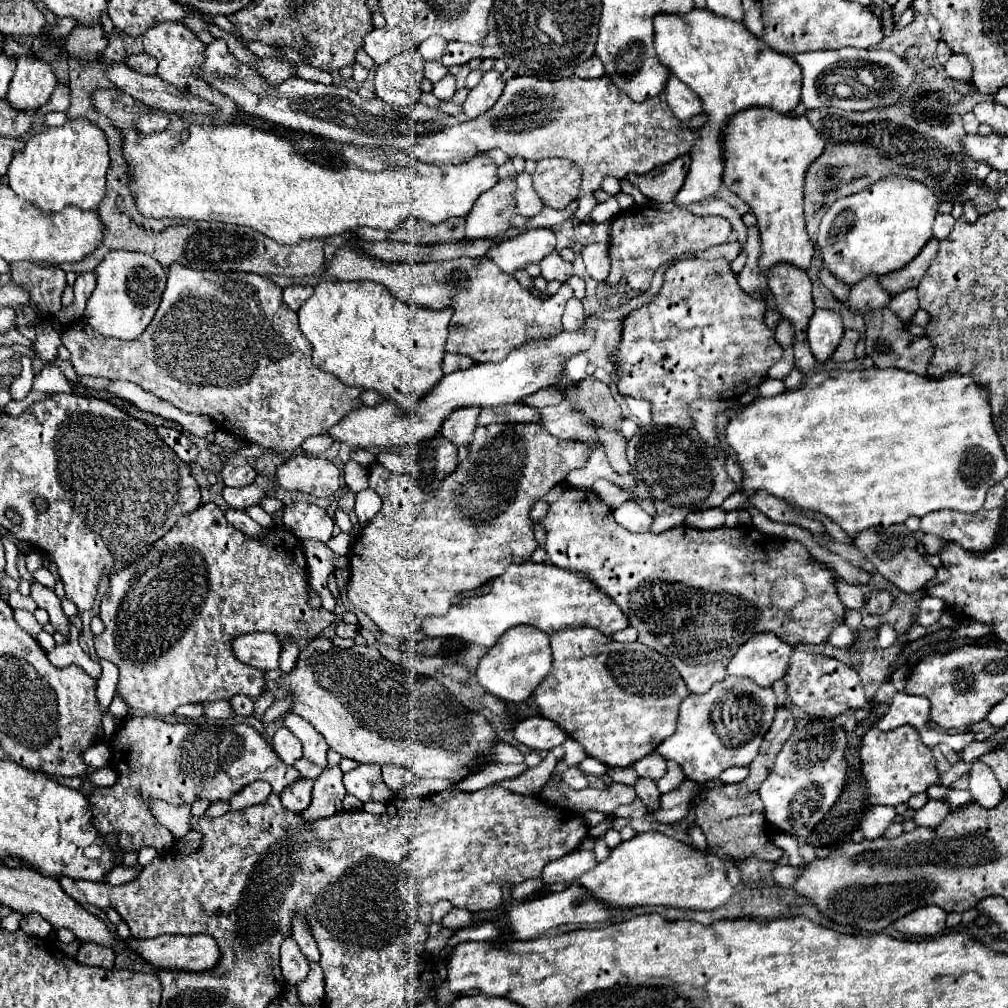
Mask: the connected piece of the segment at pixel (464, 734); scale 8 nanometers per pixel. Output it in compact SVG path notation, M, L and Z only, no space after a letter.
M314 639L304 651L300 651L294 671L284 675L280 685L296 697L292 711L304 717L326 739L332 751L354 759L356 763L378 767L398 765L410 769L416 777L454 781L460 781L486 765L500 765L490 761L492 747L496 745L496 729L482 713L464 707L436 679L408 673L402 665L386 661L372 647L354 645L350 649L338 649L328 639Z

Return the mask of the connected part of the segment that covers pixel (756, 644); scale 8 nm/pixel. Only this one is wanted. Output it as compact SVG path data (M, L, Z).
M752 635L746 643L742 643L742 647L738 647L728 665L728 675L750 677L758 685L770 687L786 675L792 651L794 647L778 639L778 635Z

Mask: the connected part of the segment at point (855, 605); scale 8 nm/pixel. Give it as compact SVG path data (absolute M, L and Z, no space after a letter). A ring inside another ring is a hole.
M825 565L826 569L830 569L834 573L834 579L836 579L834 585L836 585L838 597L844 603L844 607L848 607L848 609L860 609L864 605L864 591L862 591L862 587L860 585L848 585L830 565Z

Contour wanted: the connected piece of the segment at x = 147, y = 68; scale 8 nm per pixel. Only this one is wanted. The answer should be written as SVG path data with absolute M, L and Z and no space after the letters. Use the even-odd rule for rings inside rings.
M142 53L142 55L130 55L126 57L126 65L138 73L144 73L144 75L156 75L156 61Z

